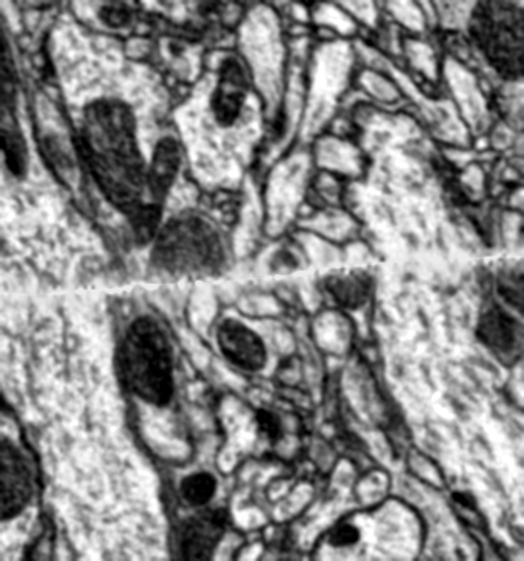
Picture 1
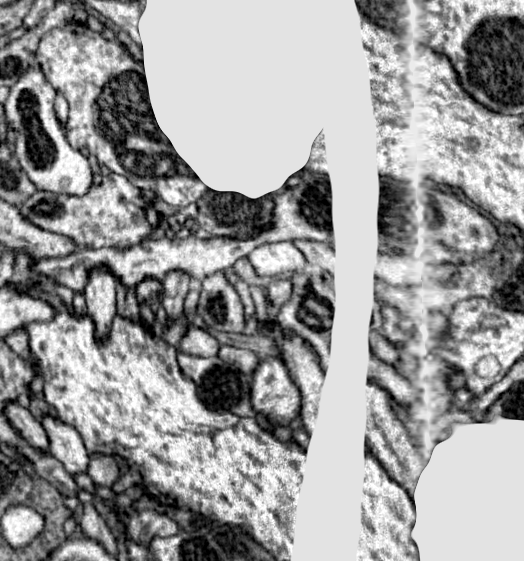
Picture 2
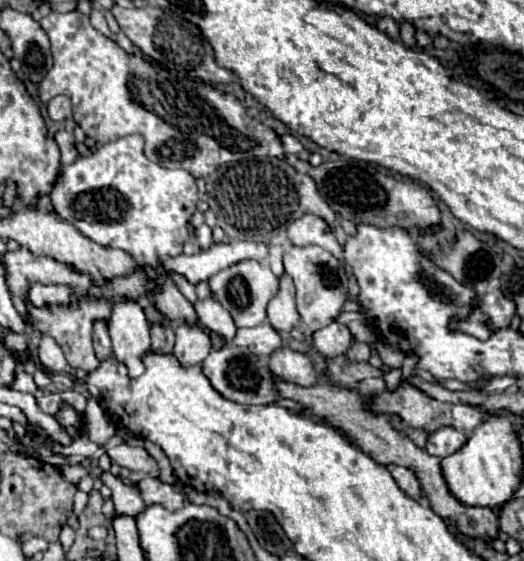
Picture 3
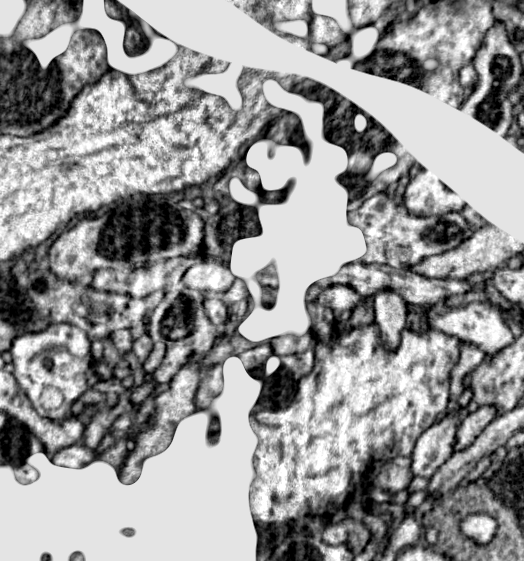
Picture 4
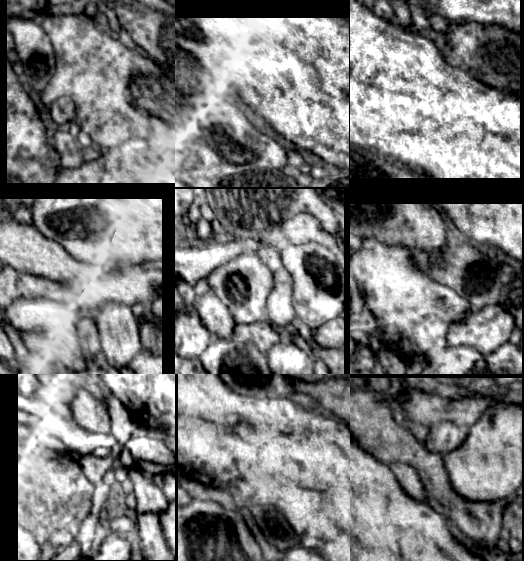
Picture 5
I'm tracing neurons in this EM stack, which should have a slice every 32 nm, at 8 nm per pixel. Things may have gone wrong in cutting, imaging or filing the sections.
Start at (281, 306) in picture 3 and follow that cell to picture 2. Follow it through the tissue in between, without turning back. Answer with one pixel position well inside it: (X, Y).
(278, 292)

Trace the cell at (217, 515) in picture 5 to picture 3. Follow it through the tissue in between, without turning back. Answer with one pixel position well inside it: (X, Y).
(201, 560)

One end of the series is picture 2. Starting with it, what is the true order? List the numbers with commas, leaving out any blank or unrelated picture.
2, 4, 1, 5, 3

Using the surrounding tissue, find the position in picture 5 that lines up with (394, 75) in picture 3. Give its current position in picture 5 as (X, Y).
(392, 59)

